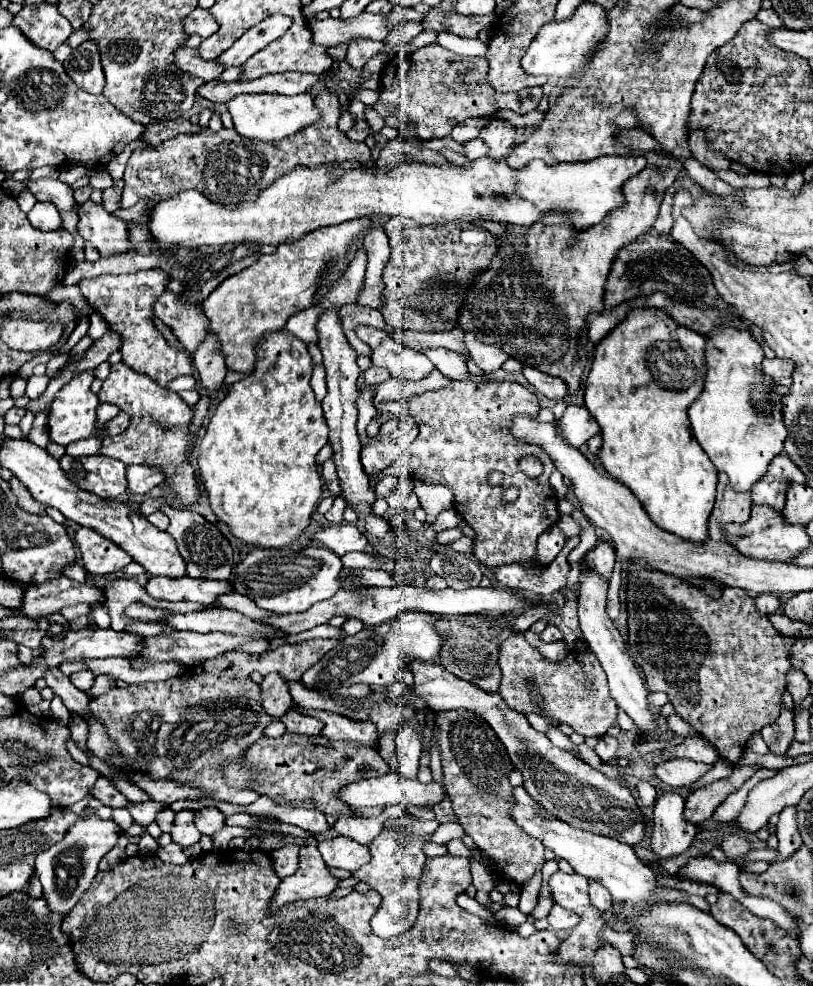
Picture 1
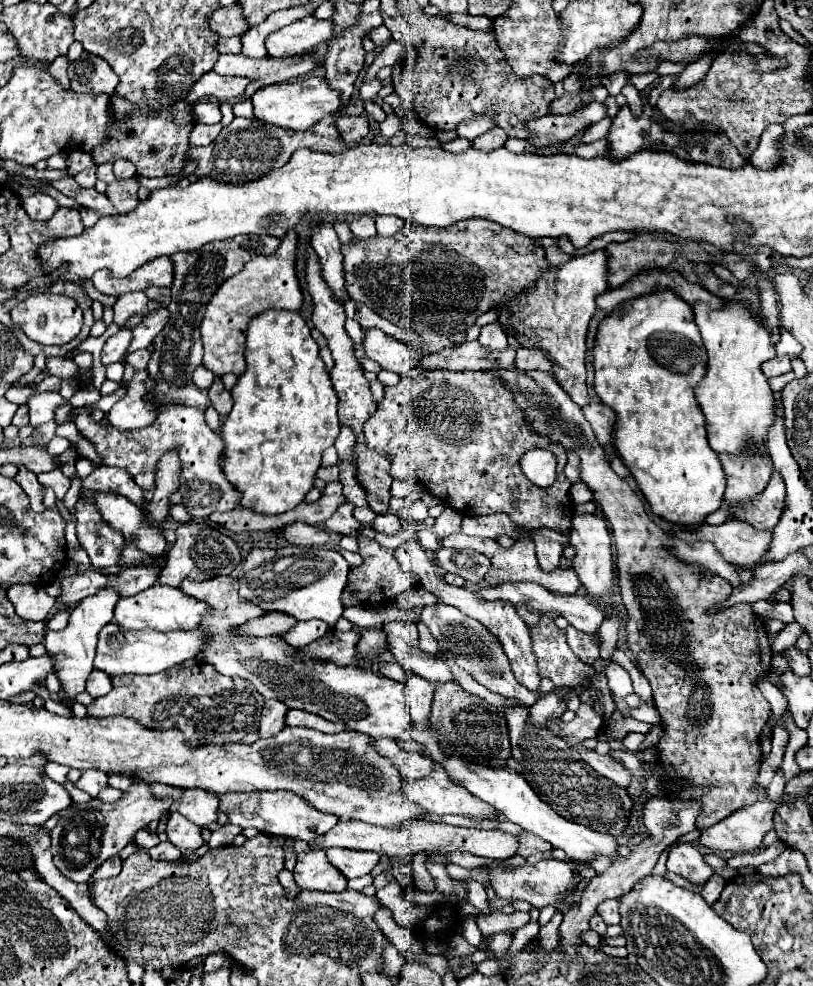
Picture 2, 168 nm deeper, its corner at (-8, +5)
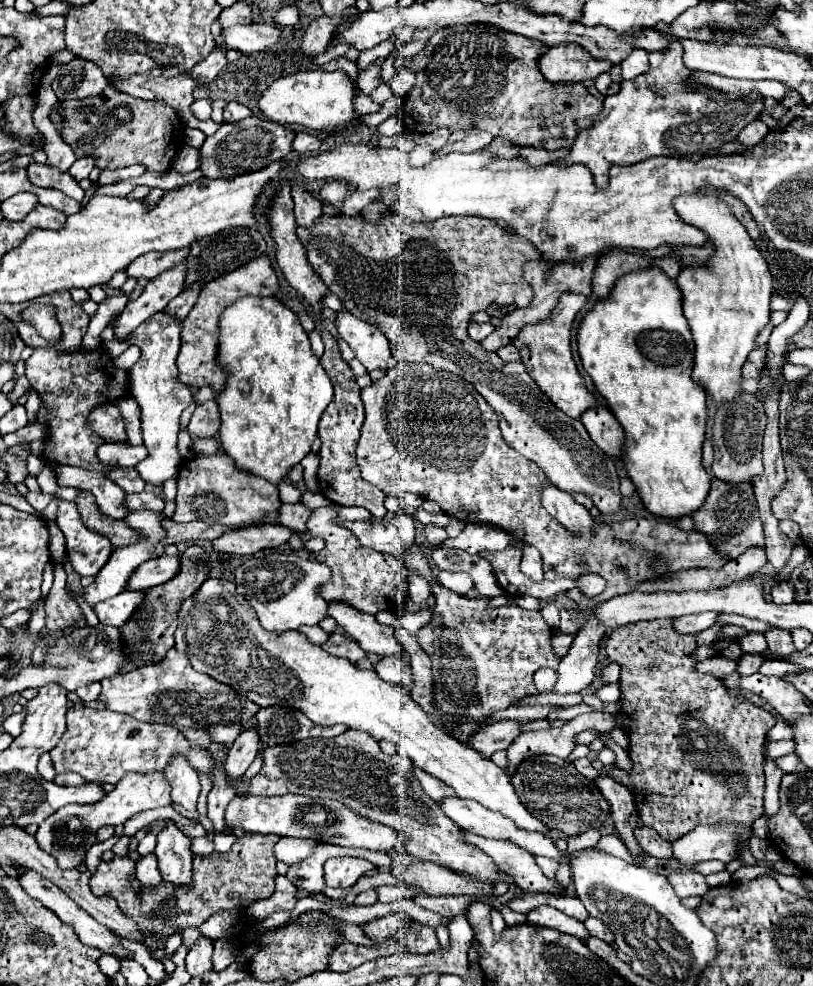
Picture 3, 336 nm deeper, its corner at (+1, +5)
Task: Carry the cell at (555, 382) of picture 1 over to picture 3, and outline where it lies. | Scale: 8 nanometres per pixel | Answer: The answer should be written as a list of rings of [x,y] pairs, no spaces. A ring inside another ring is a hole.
[[[510,344],[510,346],[506,346],[506,348],[500,348],[496,354],[498,354],[504,362],[518,362],[518,360],[520,360],[520,352],[518,352],[518,348],[516,348],[514,344]]]

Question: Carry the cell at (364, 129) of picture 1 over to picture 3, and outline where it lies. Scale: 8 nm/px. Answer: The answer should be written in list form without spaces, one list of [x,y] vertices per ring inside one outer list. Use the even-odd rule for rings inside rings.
[[[298,132],[296,140],[294,140],[294,150],[300,152],[300,154],[308,154],[308,152],[314,152],[318,150],[322,144],[322,140],[312,134],[312,132]]]

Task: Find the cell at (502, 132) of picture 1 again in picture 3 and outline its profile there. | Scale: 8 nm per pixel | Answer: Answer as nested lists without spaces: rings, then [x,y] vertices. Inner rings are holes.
[[[472,128],[472,130],[460,130],[454,132],[448,140],[448,144],[438,154],[450,154],[450,152],[478,152],[486,148],[492,142],[492,136],[484,130]]]

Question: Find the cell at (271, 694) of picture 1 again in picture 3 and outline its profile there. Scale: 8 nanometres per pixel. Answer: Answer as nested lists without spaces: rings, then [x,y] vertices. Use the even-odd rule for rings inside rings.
[[[252,726],[234,740],[234,744],[228,752],[226,770],[230,772],[230,776],[234,776],[234,778],[244,776],[248,766],[254,762],[258,748],[260,748],[260,734],[258,734],[258,728]]]

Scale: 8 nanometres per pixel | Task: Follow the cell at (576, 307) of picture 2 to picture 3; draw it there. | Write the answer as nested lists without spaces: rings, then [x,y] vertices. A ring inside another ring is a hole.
[[[564,292],[556,304],[556,308],[550,312],[548,318],[522,326],[520,334],[514,340],[514,346],[522,354],[522,362],[526,364],[530,376],[536,380],[536,384],[542,388],[542,392],[570,418],[580,418],[580,414],[592,406],[598,406],[596,398],[586,390],[582,376],[576,370],[572,350],[570,350],[570,330],[576,314],[584,308],[586,296]]]

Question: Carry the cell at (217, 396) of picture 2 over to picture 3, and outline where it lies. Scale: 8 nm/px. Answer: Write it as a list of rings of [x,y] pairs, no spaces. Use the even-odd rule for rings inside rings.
[[[214,400],[198,404],[194,414],[192,414],[192,420],[188,424],[190,436],[192,438],[196,438],[196,436],[216,436],[218,428],[220,428],[220,408],[218,408],[218,404]]]

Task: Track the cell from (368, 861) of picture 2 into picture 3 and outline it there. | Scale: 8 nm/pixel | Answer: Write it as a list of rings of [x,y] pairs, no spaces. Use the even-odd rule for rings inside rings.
[[[330,858],[324,864],[324,876],[326,876],[326,884],[332,888],[348,888],[352,886],[364,872],[372,870],[374,864],[364,860],[364,858]]]

